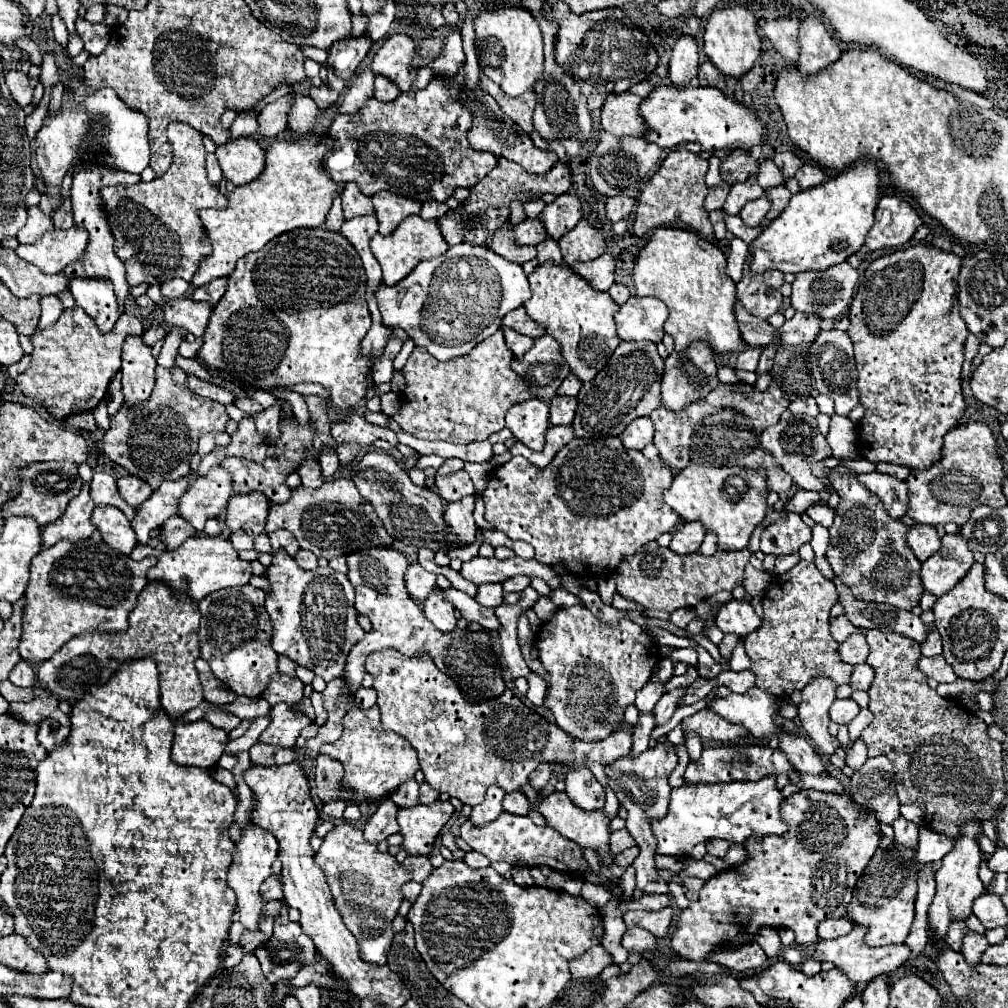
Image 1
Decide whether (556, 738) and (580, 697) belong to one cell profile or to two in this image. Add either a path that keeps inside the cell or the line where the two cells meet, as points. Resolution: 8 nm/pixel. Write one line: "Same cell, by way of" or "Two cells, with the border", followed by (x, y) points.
Two cells, with the border (555, 722), (571, 737), (586, 742), (603, 740), (624, 726)

